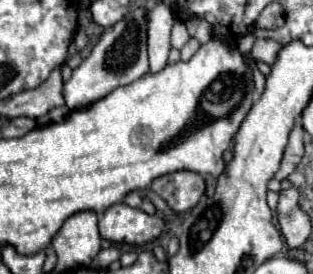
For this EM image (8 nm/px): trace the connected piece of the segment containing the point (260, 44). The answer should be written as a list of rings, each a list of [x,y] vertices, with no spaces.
[[[255,39],[251,55],[255,61],[265,61],[267,65],[271,65],[275,61],[275,55],[279,51],[279,43],[273,39]]]

